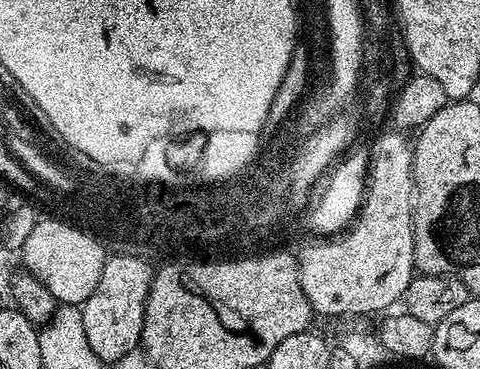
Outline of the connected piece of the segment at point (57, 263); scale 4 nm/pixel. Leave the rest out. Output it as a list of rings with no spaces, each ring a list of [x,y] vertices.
[[[42,217],[37,220],[35,227],[28,235],[28,239],[24,241],[20,257],[26,262],[25,270],[29,274],[35,275],[49,289],[52,297],[58,300],[59,304],[75,303],[75,305],[81,305],[96,289],[96,285],[100,281],[100,273],[104,273],[108,252],[88,231],[75,227],[74,224],[63,221],[61,218],[58,220]]]

